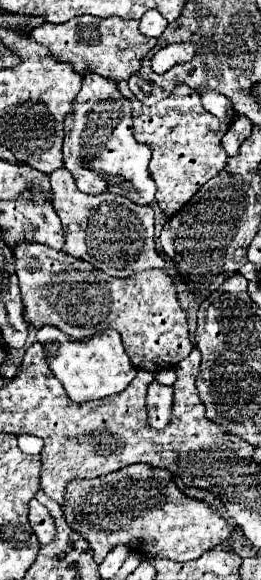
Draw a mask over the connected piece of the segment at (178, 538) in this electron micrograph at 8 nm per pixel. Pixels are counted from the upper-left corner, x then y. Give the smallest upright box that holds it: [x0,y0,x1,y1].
[64,464,234,564]

